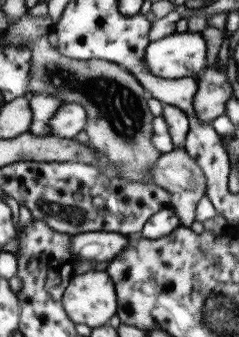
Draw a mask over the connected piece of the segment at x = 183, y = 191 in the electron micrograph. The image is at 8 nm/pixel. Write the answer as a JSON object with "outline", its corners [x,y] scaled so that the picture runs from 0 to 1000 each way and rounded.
{"outline":[[[766,439],[720,442],[649,475],[632,540],[711,579],[707,614],[745,641],[753,671],[812,659],[820,605],[858,582],[858,525]]]}

